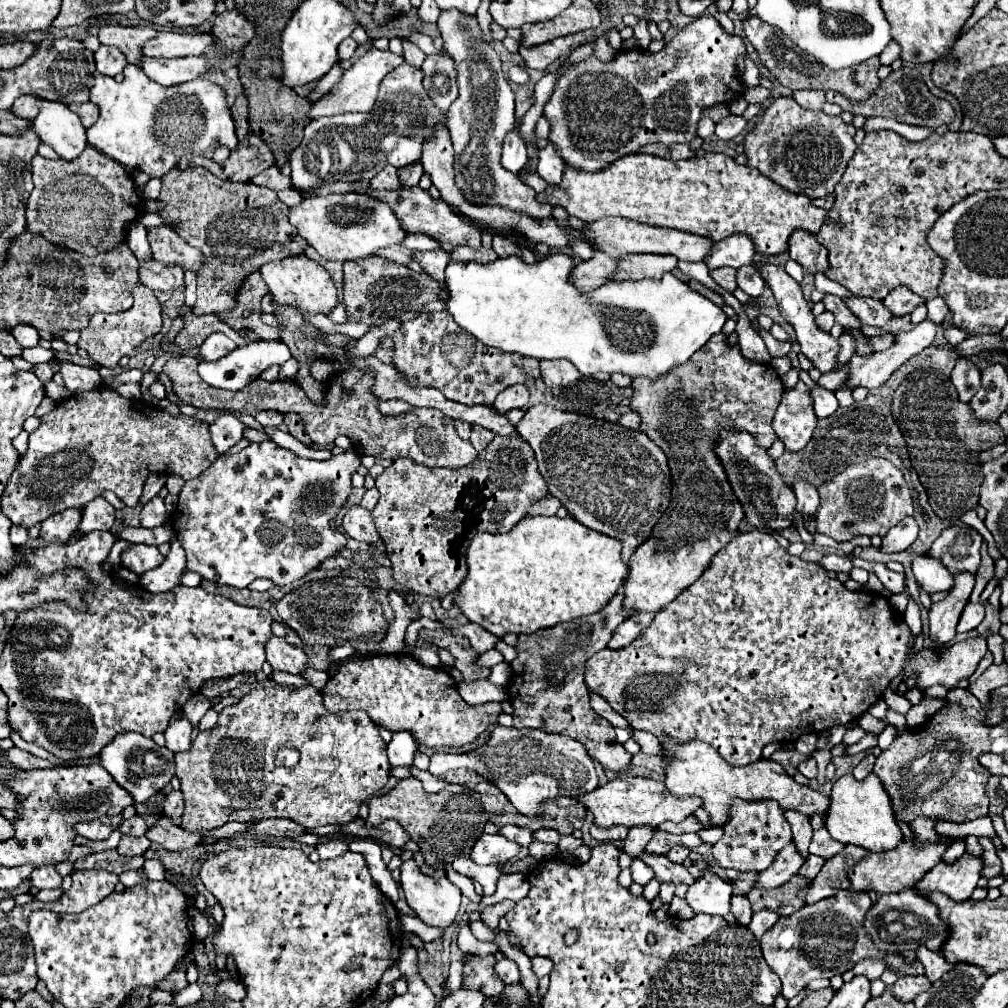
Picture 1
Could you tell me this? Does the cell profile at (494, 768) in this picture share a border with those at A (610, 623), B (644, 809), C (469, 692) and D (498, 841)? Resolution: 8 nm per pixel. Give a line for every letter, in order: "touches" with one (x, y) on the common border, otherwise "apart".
A: touches (558, 733)
B: touches (588, 792)
C: apart
D: apart

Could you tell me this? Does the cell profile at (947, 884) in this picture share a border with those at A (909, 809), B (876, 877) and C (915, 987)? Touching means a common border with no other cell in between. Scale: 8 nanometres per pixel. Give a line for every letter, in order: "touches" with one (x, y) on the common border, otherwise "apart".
A: apart
B: touches (925, 874)
C: apart

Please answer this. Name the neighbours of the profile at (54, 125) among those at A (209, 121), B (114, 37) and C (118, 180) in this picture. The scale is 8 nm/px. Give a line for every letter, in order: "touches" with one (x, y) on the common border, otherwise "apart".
A: touches (86, 136)
B: apart
C: touches (75, 157)

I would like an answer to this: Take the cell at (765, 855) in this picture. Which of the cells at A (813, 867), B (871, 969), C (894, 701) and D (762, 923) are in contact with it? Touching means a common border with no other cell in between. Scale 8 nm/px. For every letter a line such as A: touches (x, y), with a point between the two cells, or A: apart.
A: apart
B: apart
C: apart
D: apart

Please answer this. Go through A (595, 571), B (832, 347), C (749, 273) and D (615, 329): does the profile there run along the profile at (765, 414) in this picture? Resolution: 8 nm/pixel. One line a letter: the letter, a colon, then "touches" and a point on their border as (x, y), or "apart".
A: touches (627, 575)
B: apart
C: apart
D: touches (680, 364)

